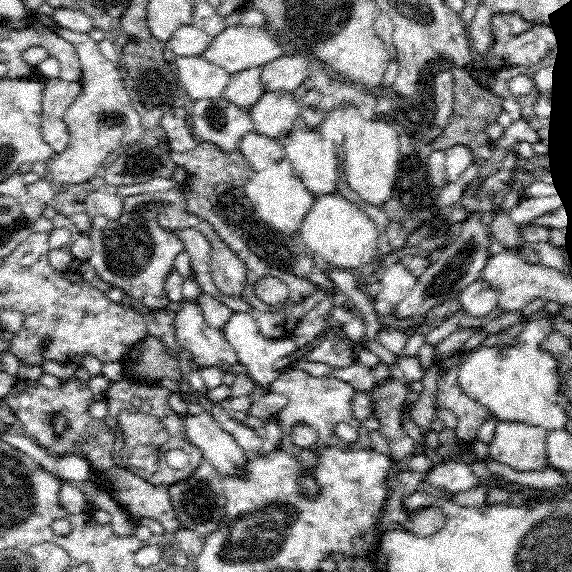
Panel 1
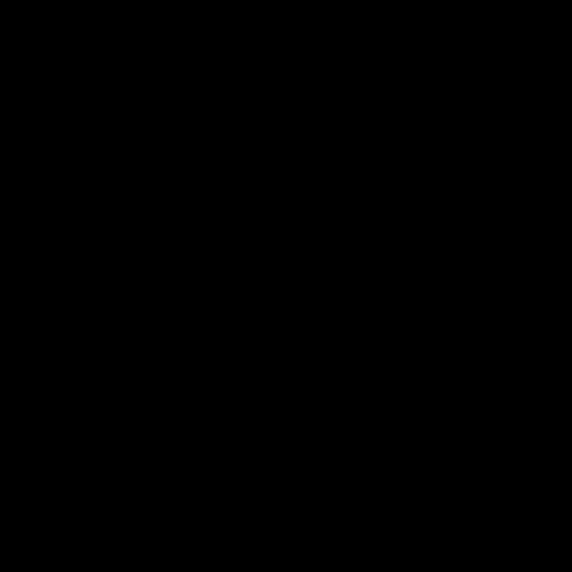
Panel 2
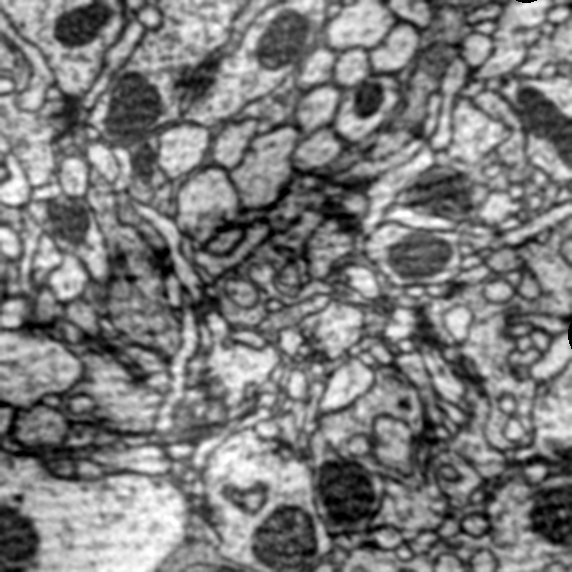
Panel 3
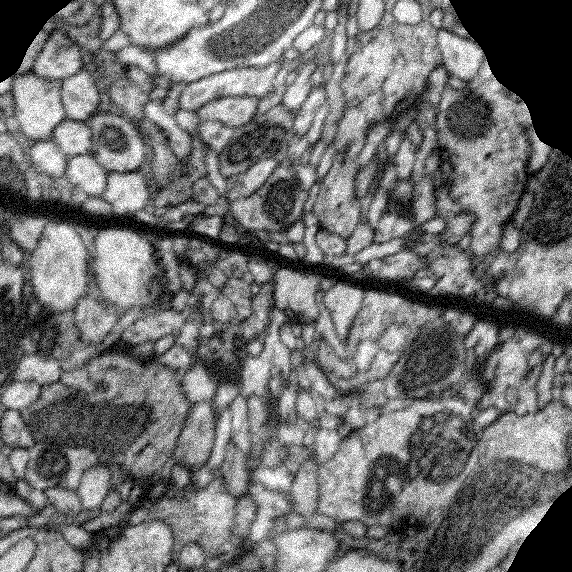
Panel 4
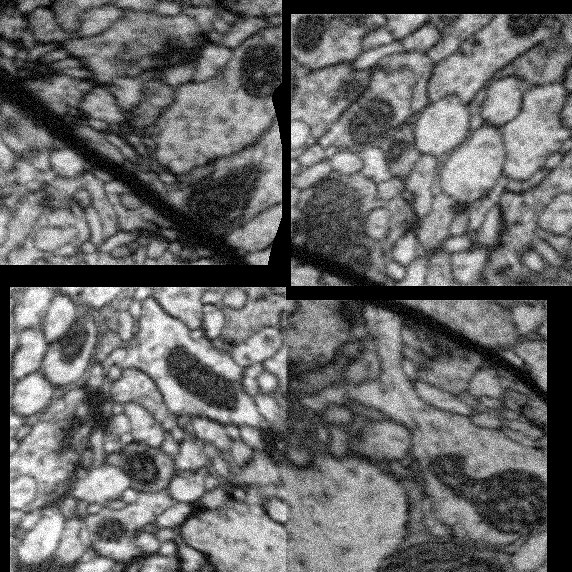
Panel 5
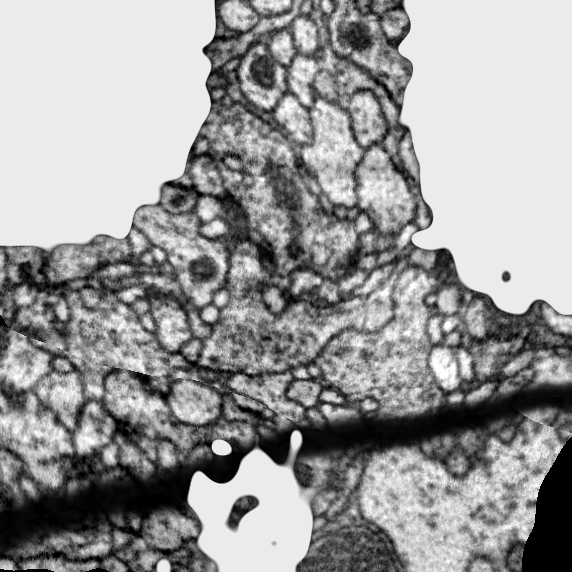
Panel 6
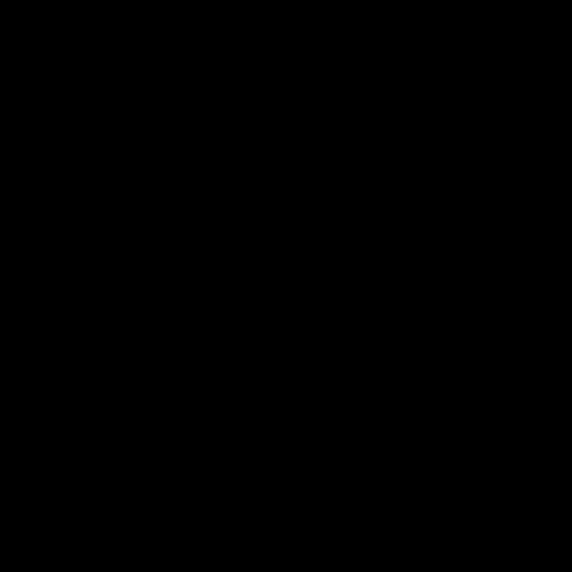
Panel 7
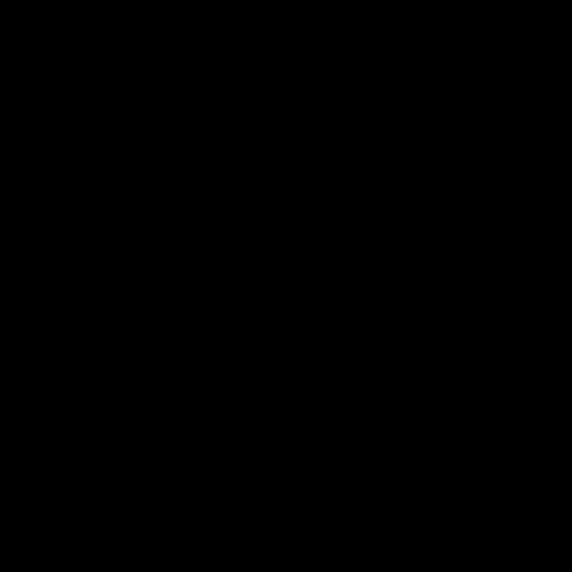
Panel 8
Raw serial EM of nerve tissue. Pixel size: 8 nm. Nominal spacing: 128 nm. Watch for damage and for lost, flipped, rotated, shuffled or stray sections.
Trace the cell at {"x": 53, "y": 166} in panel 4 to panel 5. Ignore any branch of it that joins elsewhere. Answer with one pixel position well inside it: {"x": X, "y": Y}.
{"x": 37, "y": 299}

